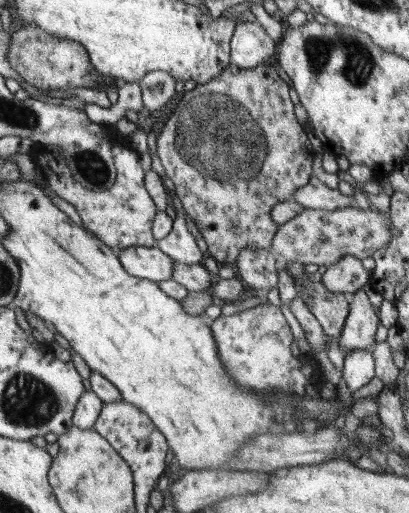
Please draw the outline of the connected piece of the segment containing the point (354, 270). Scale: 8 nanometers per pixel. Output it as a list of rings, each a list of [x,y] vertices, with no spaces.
[[[345,255],[327,267],[327,271],[321,275],[321,281],[331,293],[355,293],[371,279],[371,273],[373,271],[361,267],[361,259]]]

